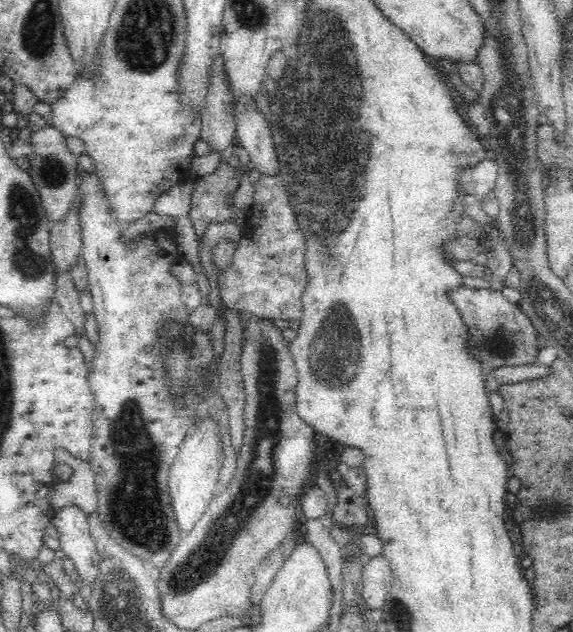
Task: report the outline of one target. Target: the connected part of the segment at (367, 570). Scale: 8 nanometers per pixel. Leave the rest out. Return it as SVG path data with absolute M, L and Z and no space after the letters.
M379 554L370 558L361 569L362 599L368 609L382 609L393 584L389 560Z

